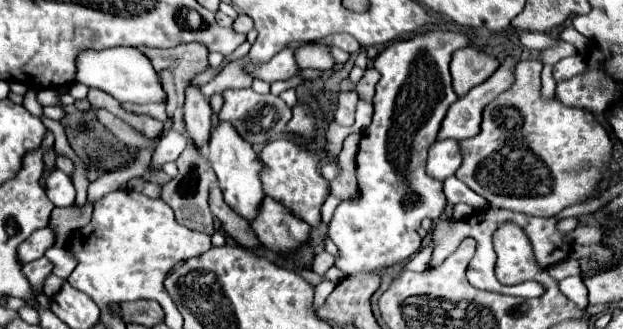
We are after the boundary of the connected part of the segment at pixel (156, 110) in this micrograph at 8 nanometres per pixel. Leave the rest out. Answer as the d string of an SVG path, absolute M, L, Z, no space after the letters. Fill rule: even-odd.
M123 104L129 112L135 114L149 114L161 122L167 122L167 112L165 112L165 104L145 104L145 106L135 106L135 104Z

